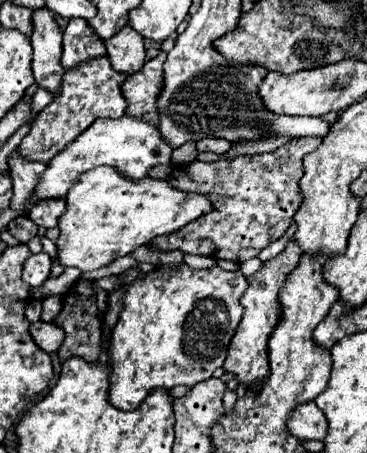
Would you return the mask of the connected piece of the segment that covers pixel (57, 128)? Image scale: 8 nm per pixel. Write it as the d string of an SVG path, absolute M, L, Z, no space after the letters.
M98 56L84 60L76 68L68 68L62 78L60 92L54 94L54 100L34 118L30 132L18 146L18 152L24 160L48 164L58 152L62 152L76 136L80 136L96 118L120 118L126 114L126 98L122 96L122 82L126 80L124 72L116 72L108 56Z

